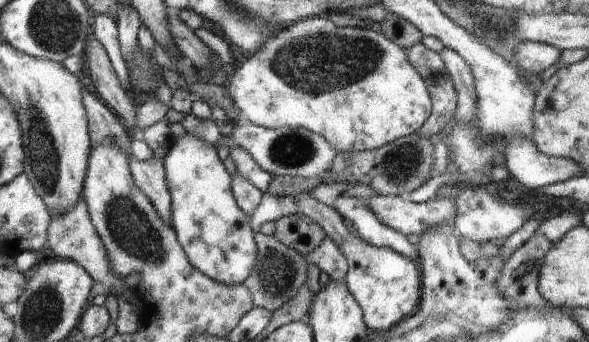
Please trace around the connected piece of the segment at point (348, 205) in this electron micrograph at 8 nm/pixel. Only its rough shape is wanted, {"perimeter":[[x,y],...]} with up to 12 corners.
{"perimeter":[[335,195],[332,207],[369,244],[407,258],[418,246],[381,224],[364,201]]}

